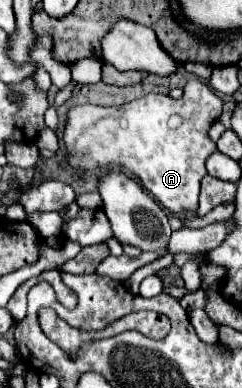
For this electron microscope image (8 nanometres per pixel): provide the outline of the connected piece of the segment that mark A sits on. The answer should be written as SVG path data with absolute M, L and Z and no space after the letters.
M191 78L179 100L167 94L147 94L139 100L121 106L71 106L63 130L63 144L67 148L61 168L73 178L81 178L85 172L93 172L101 166L127 168L139 184L169 212L193 212L199 202L201 178L207 174L205 160L217 152L217 144L209 138L209 128L221 118L223 100L199 78Z

